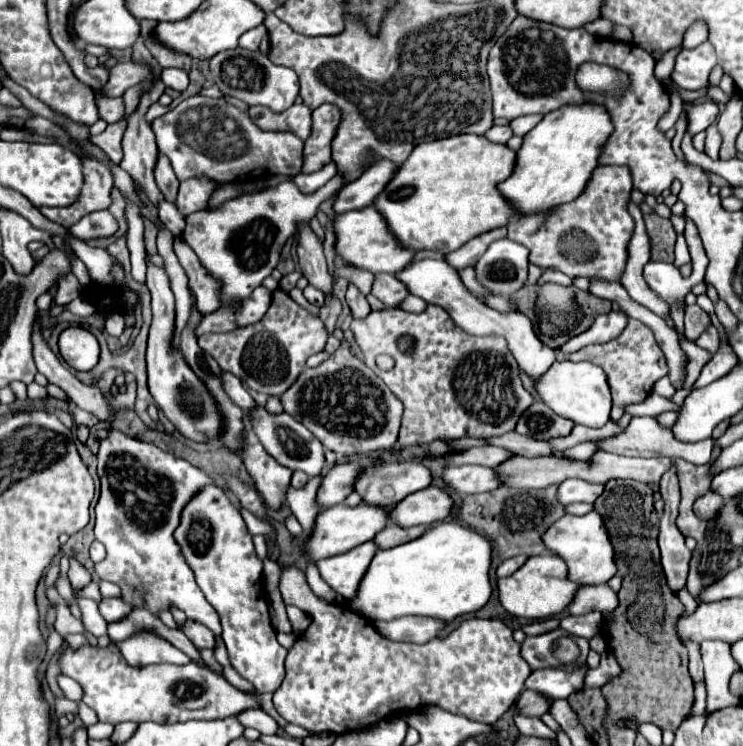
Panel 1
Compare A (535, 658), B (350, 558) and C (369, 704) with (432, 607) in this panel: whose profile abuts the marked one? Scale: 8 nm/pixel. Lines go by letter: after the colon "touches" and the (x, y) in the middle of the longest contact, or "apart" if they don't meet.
A: apart
B: touches (364, 575)
C: touches (359, 613)

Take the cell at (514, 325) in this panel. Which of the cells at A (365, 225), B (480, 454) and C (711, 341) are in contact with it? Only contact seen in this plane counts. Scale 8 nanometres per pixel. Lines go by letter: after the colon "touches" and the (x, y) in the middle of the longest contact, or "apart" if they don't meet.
A: touches (403, 267)
B: apart
C: apart

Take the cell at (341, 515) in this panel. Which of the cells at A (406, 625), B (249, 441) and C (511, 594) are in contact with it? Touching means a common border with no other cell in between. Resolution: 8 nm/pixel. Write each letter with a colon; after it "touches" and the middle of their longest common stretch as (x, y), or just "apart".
A: apart
B: apart
C: apart

